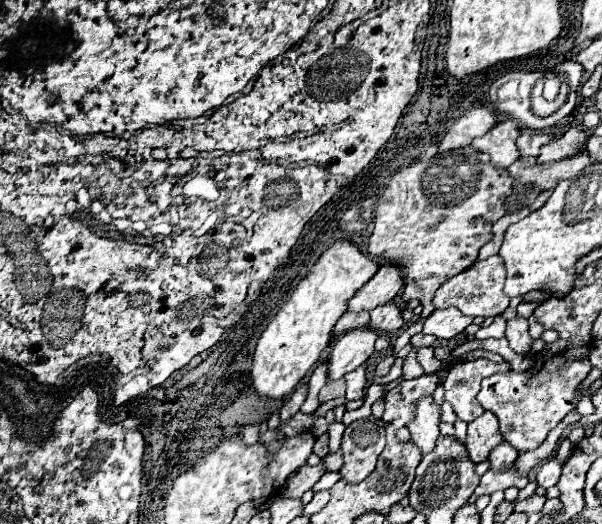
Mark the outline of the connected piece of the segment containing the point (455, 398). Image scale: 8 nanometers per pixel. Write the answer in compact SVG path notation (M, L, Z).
M474 360L474 362L454 362L444 380L446 400L452 404L458 420L472 422L476 420L484 408L478 404L476 394L480 390L480 382L492 374L508 372L510 364L490 362L490 360Z

